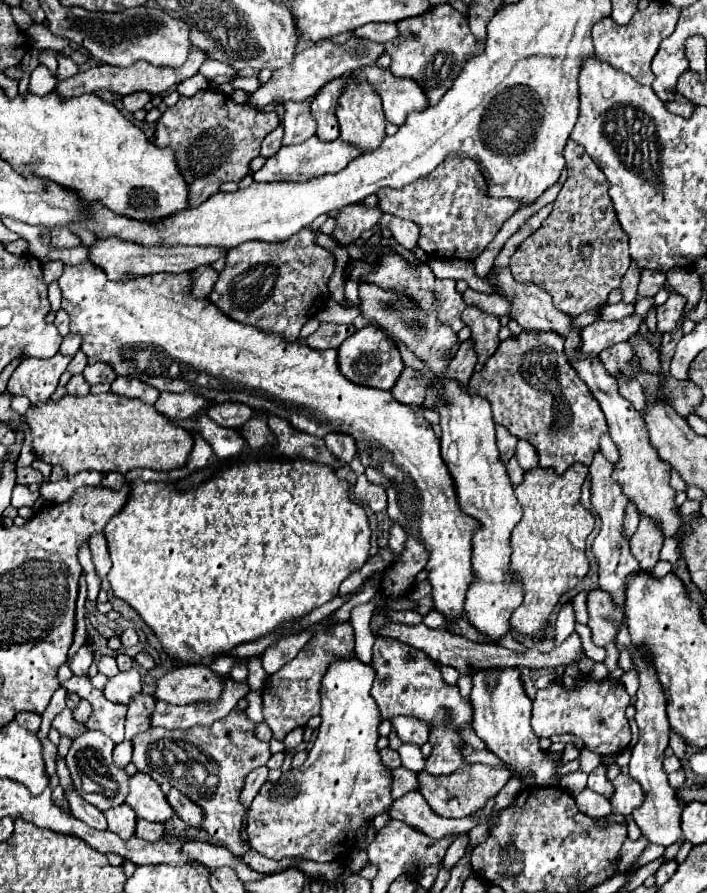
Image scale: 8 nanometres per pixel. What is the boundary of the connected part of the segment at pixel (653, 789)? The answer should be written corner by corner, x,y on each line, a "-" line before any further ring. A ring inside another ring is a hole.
636,649
636,665
640,671
640,689
638,689
634,707
636,707
636,723
640,727
640,737
632,749
630,775
646,791
646,799
644,799
644,807
636,809
636,813
632,813
632,817
650,843
660,843
660,845
668,847
674,841
682,839
682,829
680,829
682,807
676,801
676,789
670,787
666,773
662,771
664,749
668,747
668,735
670,735
670,725
666,719
666,701
664,701
664,693
660,693
660,683
656,681
652,667
644,665
644,657
640,657
638,649

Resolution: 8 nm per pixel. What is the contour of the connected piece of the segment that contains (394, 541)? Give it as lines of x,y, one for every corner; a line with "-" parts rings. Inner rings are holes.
393,522
393,524
390,527
389,547
392,550
398,550
393,551
394,562
397,561
400,557
400,551
404,549
406,540
407,534
404,531
404,529
398,523

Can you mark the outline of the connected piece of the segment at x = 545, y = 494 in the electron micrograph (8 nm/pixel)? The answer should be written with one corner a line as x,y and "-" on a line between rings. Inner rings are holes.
570,465
564,475
536,467
524,475
524,481
518,487
514,487
514,495
524,509
524,515
510,537
510,573
524,589
524,603
512,613
510,625
522,635
538,633
546,625
560,597
578,587
588,573
584,549
586,537
594,529
594,517
580,503
580,487
586,477
586,465

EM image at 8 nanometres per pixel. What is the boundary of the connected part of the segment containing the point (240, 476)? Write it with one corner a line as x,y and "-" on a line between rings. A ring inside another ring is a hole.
254,411
254,415
238,429
240,435
248,441
250,453
240,455
238,461
232,465
224,467
220,473
210,477
204,485
198,489
186,489
180,493
180,489
172,485
160,485
160,483
144,483
142,479
132,481
132,493
130,501
124,505
124,509
110,519
108,529
104,529
106,541
108,541
108,551
112,557
112,569
108,573
110,587
114,595
122,601
126,601
142,619
144,623
154,631
156,639
160,641
164,653
180,663
194,663
194,665
210,665
216,661
220,655
230,653
234,647
242,643
256,641
258,637
264,637
272,633
278,625
288,623
292,619
300,619
308,615
312,609
328,603
338,595
340,583
354,571
358,571
370,557
370,525
368,517
356,501
348,497
348,483
338,479
334,475
334,469
326,465
312,465
312,463
302,463
302,461
276,461
272,455
272,443
274,435
270,433
266,425
268,413
264,411

